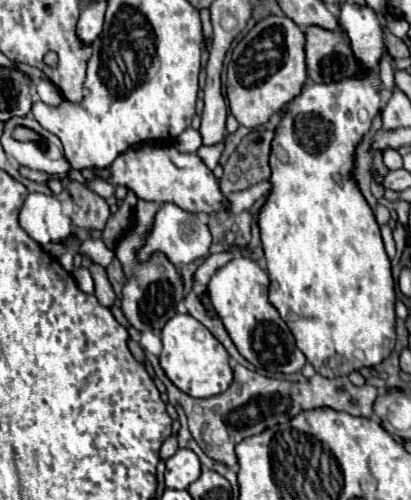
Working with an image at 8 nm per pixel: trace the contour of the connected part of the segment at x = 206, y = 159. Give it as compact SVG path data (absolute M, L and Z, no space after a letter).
M221 141L221 143L215 143L213 147L199 147L199 151L197 151L197 155L201 157L201 161L209 167L209 169L215 169L215 165L219 163L219 157L221 157L221 153L223 153L223 147L225 147L225 143Z

